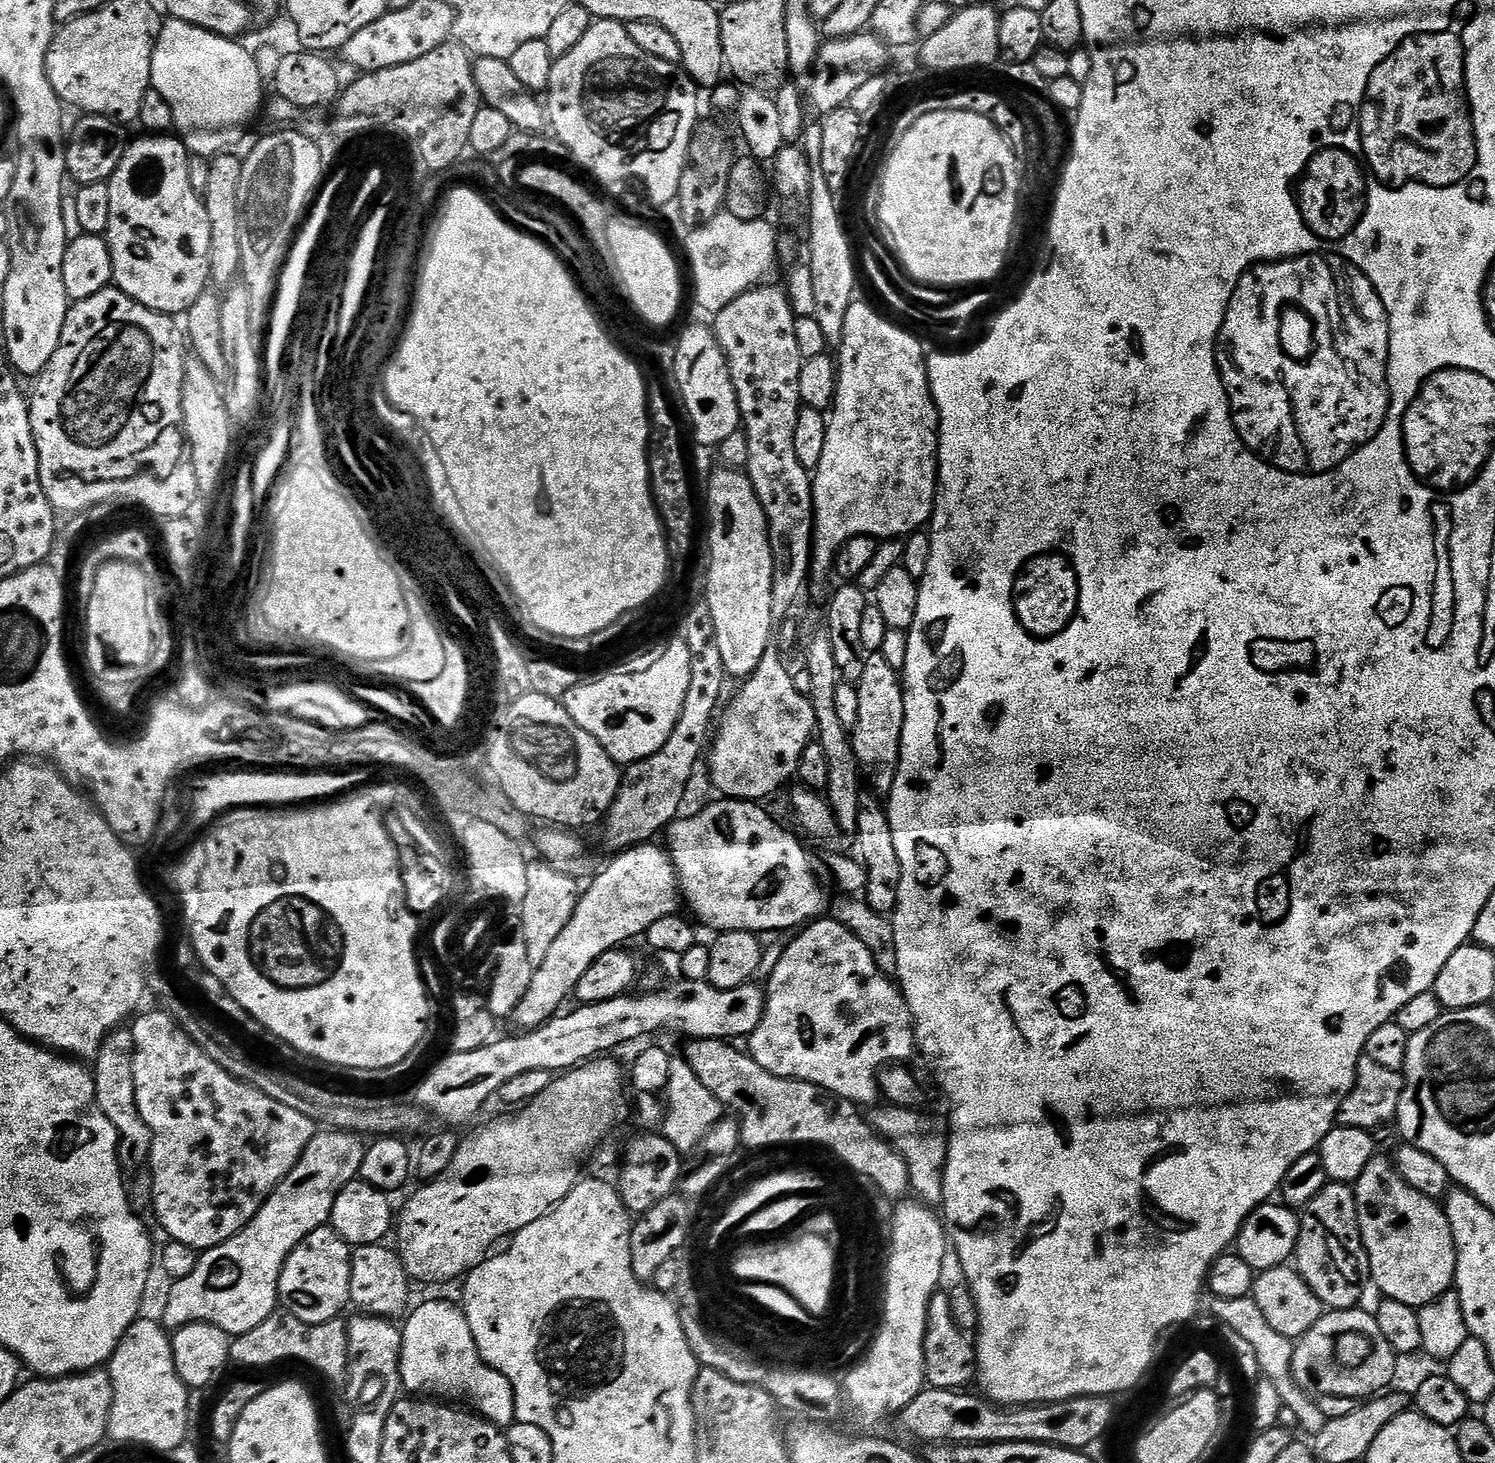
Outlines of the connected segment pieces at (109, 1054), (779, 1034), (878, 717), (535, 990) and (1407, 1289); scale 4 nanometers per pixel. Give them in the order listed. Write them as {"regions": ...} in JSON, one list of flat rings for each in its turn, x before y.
{"regions":[[[121,1026,104,1039,91,1073,98,1106,102,1114,106,1114,106,1118,114,1123,115,1129,121,1136,119,1144,121,1167,128,1172,141,1171,151,1159,152,1131,138,1110,138,1098,134,1086,134,1038,131,1027]],[[820,918,809,923,803,930,797,931,792,941,787,941,787,948,782,954,778,966,774,967,774,972,766,980,766,999,764,1002,764,1017,762,1022,753,1030,749,1042,749,1053,770,1074,775,1076,785,1076,791,1080,801,1080,810,1082,814,1086,823,1088,825,1092,831,1092,834,1096,839,1096,842,1100,848,1100,857,1106,872,1104,877,1099,881,1099,880,1081,878,1079,881,1072,890,1064,904,1064,913,1055,917,1055,916,1047,916,1027,912,1021,912,1011,906,1002,899,983,891,975,883,973,875,965,874,958,871,957,870,950,862,944,853,932,846,926,840,925,834,919]],[[869,652,865,655,862,678,856,689,858,722,850,730,853,754,856,755,863,783,877,797,887,798,892,793,894,778,898,774,902,726,906,714,902,676,894,666,890,666,890,662,886,662,881,652]],[[649,842,646,844,637,844,635,848,625,848,617,851,616,856,596,877,592,880,592,885,588,889,579,893,576,909,570,918,570,922,566,922,562,934,558,934,558,938,554,938,550,950,546,954,546,958,542,958,542,962,535,965,532,981,530,982,530,990,526,990,526,994,522,997,522,1002,518,1002,518,1006,513,1010,511,1019,516,1020,517,1029,531,1030,540,1028,553,1016,561,1011,560,1008,575,993,578,982,582,982,582,974,586,974,586,970,590,970,590,966,594,966,594,962,598,962,598,958,602,958,602,954,619,949,627,940,643,937,646,930,650,930,650,926,654,926,654,922,658,922,658,918,666,918,673,915,677,911,676,903,681,903,682,897,679,887,676,883,676,868,672,864,672,860,668,857,667,851,663,847,659,848,659,843]],[[1377,1154,1362,1170,1354,1185,1358,1206,1358,1226,1362,1242,1368,1251,1368,1261,1372,1271,1370,1280,1389,1300,1401,1300,1403,1304,1423,1306,1435,1303,1440,1297,1451,1293,1456,1278,1456,1247,1450,1234,1450,1222,1443,1207,1434,1202,1433,1197,1414,1190,1403,1178,1390,1170,1390,1160,1384,1154]]]}

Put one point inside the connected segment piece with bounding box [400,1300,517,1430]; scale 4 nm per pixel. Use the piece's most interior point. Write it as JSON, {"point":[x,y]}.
{"point":[439,1359]}

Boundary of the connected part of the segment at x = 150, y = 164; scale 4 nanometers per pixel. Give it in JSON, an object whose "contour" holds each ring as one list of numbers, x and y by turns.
{"contour":[[144,134,141,140,133,139,128,145,122,162,118,162,118,170,108,179,110,190,110,226,106,233,106,239,112,251,112,278,115,287,122,289,130,298,137,300,142,306,146,306,155,312,162,312,165,316,173,318,187,313,194,302,206,291,209,291,211,281,211,242,210,242,210,218,206,218,206,206,204,205,201,193,190,186,190,166,188,165,190,153,188,147,172,134]]}

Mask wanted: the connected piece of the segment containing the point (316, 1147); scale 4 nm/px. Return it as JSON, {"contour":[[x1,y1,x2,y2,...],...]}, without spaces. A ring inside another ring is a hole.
{"contour":[[317,1131,294,1170,260,1207,255,1220,237,1236,201,1251,194,1274,173,1283,162,1321,165,1329,209,1324,235,1338,262,1326,277,1311,280,1275,288,1256,311,1232,331,1221,338,1194,359,1177,366,1147,360,1140,355,1132]]}

